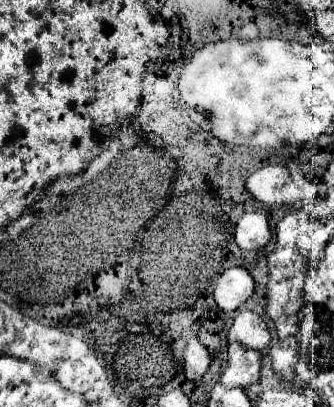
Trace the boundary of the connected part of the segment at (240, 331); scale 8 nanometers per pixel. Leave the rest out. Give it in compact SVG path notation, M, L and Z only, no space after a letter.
M241 309L227 333L229 341L239 341L251 349L265 349L271 343L271 335L267 331L265 321L247 309Z

